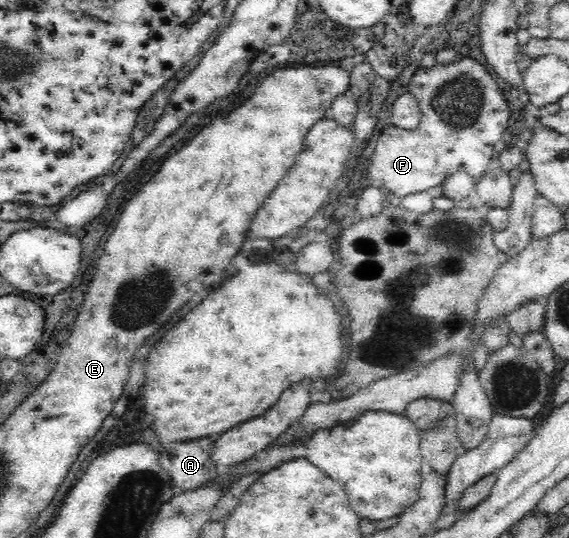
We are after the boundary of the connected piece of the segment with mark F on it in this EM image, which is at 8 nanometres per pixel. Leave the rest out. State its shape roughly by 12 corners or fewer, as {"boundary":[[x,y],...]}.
{"boundary":[[468,57],[407,75],[421,121],[390,124],[369,185],[397,199],[479,180],[511,117]]}

